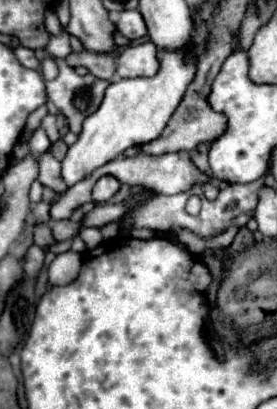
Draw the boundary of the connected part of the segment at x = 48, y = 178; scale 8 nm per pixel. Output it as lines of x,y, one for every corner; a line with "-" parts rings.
44,153
40,157
40,175
38,175
38,181
44,185
44,187
50,187
52,191
56,191
58,195
66,193
66,183
62,179
62,167
60,167
60,161
56,161
52,157
52,153

